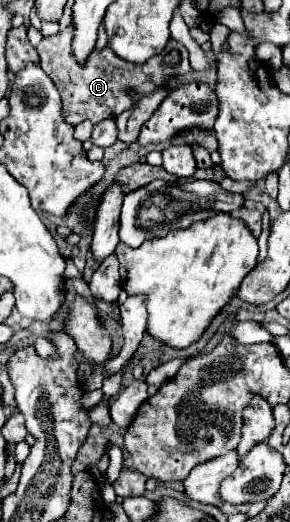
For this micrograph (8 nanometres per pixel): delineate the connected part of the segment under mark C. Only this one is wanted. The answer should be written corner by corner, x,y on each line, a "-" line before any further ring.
69,25
67,29
59,31
53,37
45,37
37,45
39,65
51,77
51,81
55,83
55,87
57,87
57,91
61,95
63,117
71,125
77,125
77,123
81,123
85,119
89,119
93,125
97,125
103,119
113,119
115,115
121,115
125,109
131,109
133,103
131,103
131,99
127,95
129,87
149,95
149,93
153,93
157,89
163,89
171,75
191,71
187,55
185,55
185,59
181,59
183,61
181,67
163,67
163,53
157,55
157,57
151,57
143,65
133,65
133,63
121,61
109,47
105,47
103,51
93,49
93,53
89,55
89,61
83,67
79,67
77,61
73,61
73,57
69,55
71,31
73,31
73,25

